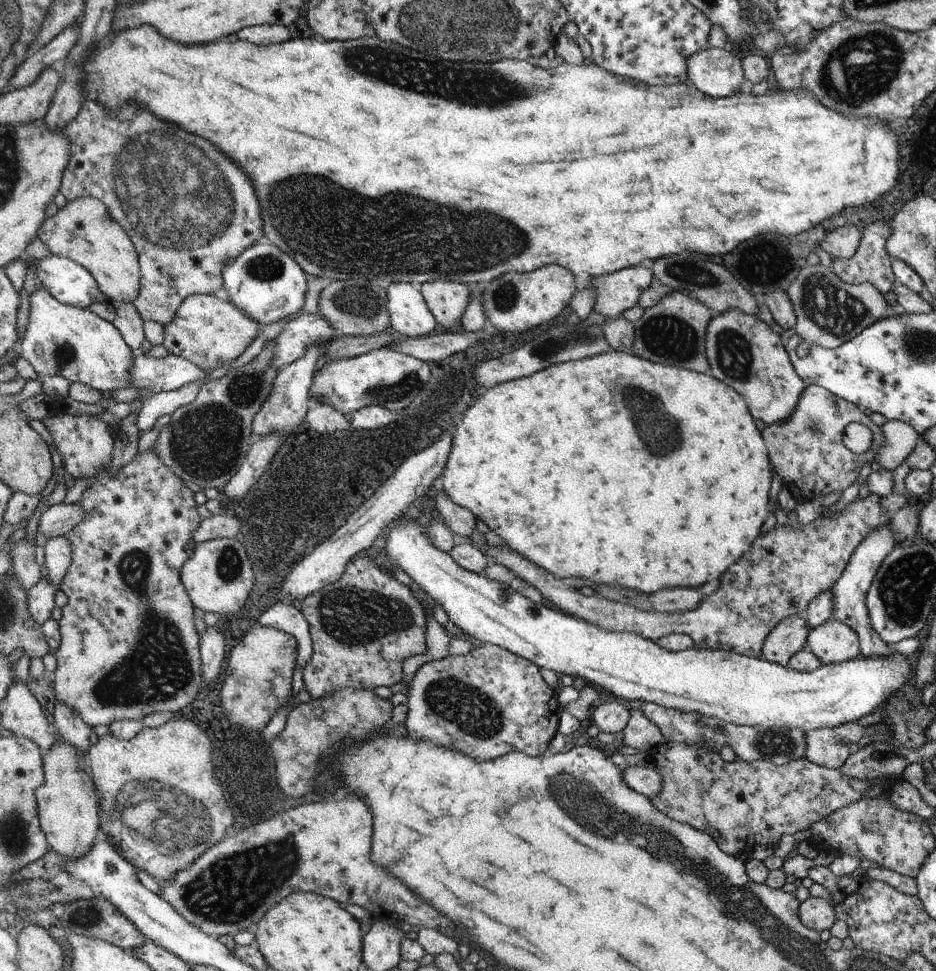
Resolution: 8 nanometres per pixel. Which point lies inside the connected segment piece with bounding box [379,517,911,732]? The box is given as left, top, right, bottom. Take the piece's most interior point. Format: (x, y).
(739, 689)

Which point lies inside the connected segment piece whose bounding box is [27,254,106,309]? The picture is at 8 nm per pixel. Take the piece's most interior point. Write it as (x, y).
(68, 281)

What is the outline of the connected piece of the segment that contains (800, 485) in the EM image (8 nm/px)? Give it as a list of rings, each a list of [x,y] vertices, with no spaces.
[[[806,385],[798,406],[786,421],[766,426],[764,436],[768,438],[768,446],[772,446],[773,469],[786,483],[784,486],[791,491],[796,502],[842,492],[852,486],[856,479],[860,480],[860,468],[866,462],[872,463],[872,450],[866,454],[854,454],[844,446],[842,436],[850,422],[860,422],[868,426],[874,436],[878,436],[876,452],[885,445],[883,429],[870,419],[869,413],[818,385]]]

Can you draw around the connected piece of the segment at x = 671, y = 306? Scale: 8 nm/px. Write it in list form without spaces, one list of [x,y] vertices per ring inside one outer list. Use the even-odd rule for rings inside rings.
[[[672,290],[672,292],[666,293],[653,307],[645,309],[642,317],[635,322],[633,354],[661,365],[672,365],[686,368],[686,370],[690,369],[696,372],[704,372],[704,374],[712,374],[710,372],[710,360],[706,360],[706,326],[712,320],[712,313],[704,303],[694,300],[690,296],[684,296],[682,292]]]

